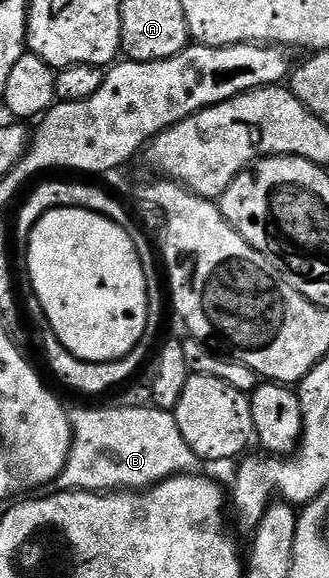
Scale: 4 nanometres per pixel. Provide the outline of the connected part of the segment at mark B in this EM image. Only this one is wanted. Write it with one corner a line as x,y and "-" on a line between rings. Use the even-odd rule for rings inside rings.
123,405
120,407
120,409
79,409
76,411
76,413
72,412
70,414
71,418
71,450
69,451
69,459
65,463
65,467
61,471
61,475
59,476
59,480
57,482
58,488
63,491
78,491
80,493
110,493
112,491
142,491
145,489
150,489
151,486
159,484
160,481
168,481
171,477
178,477
180,475
191,475
196,472
195,469
197,467
200,468
201,462
199,460
199,456
197,456
194,451
189,447
189,443
185,443
185,439
183,436
181,436
181,427
177,427
177,419
175,418
174,412
168,411
166,409
156,409
154,407
146,407
147,409
142,409
141,406
135,405

